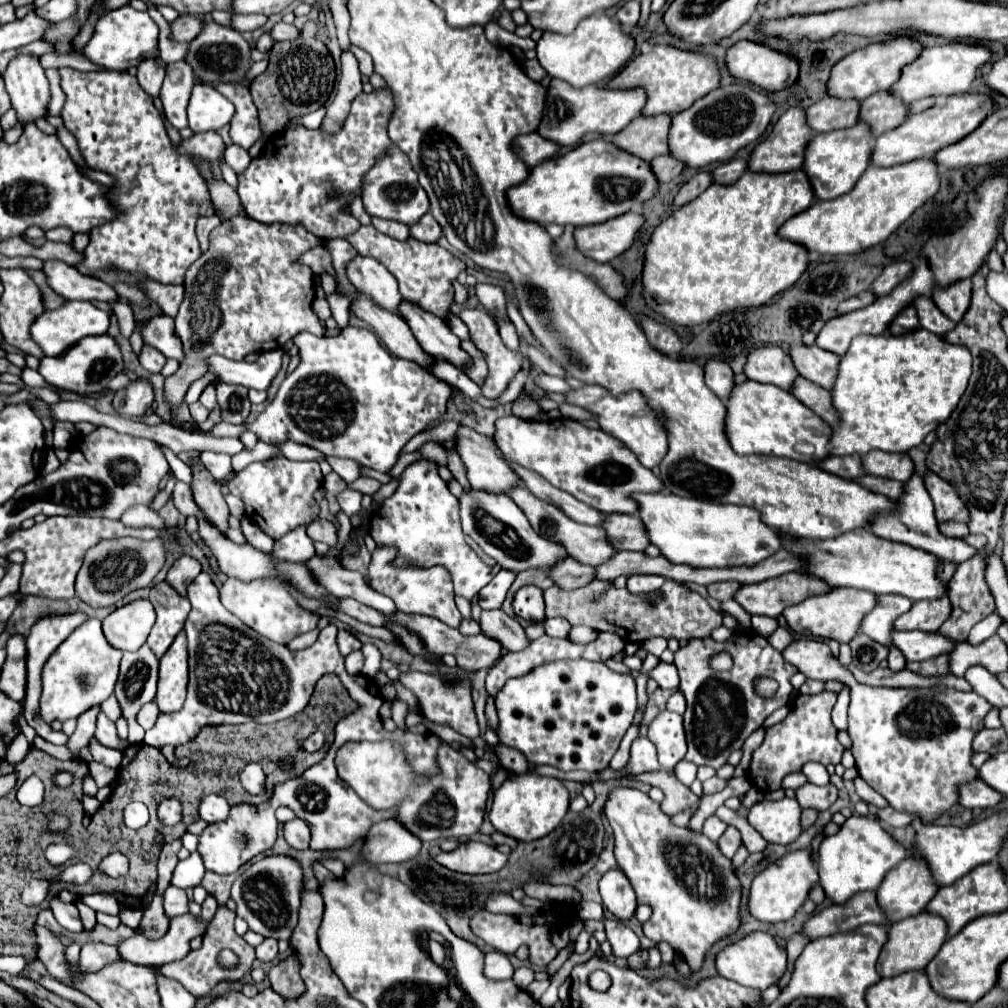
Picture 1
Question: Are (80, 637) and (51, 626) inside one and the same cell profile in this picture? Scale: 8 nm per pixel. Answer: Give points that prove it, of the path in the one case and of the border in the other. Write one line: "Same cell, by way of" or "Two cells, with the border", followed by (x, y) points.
Two cells, with the border (38, 706), (42, 692), (41, 674), (45, 662), (63, 643), (63, 640), (88, 619)

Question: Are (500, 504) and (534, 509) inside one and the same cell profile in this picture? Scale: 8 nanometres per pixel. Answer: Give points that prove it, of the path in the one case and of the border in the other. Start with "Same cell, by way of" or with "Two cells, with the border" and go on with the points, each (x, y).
Two cells, with the border (506, 493), (525, 513), (533, 530), (539, 536), (543, 536), (543, 538), (552, 540), (554, 543), (565, 547), (568, 557)

